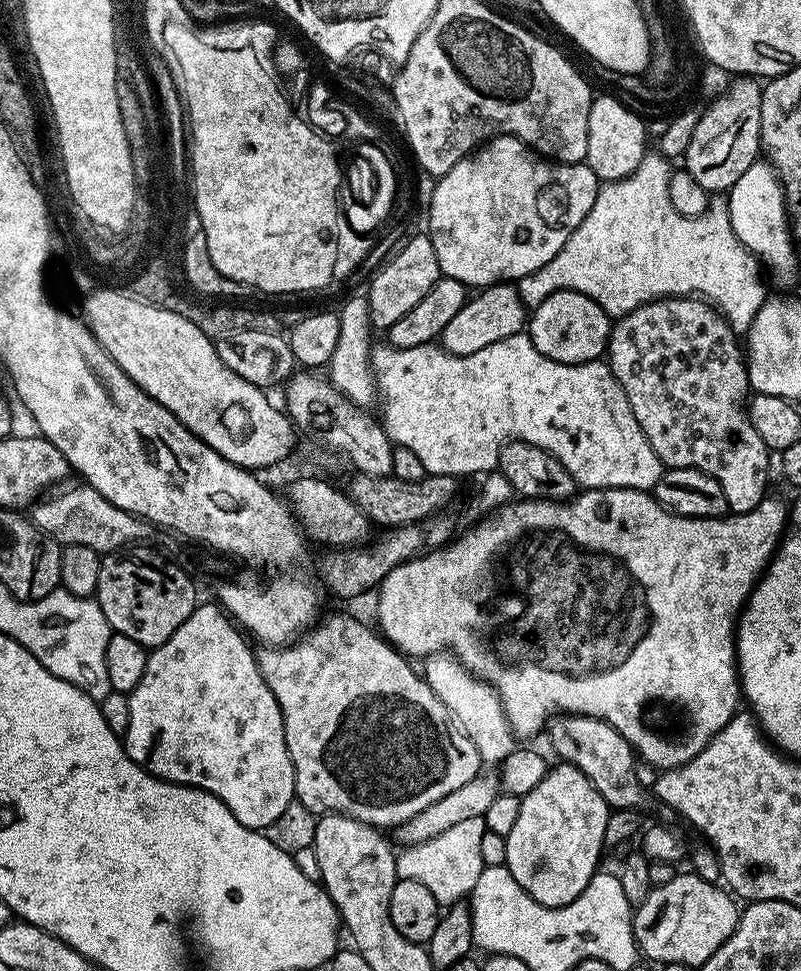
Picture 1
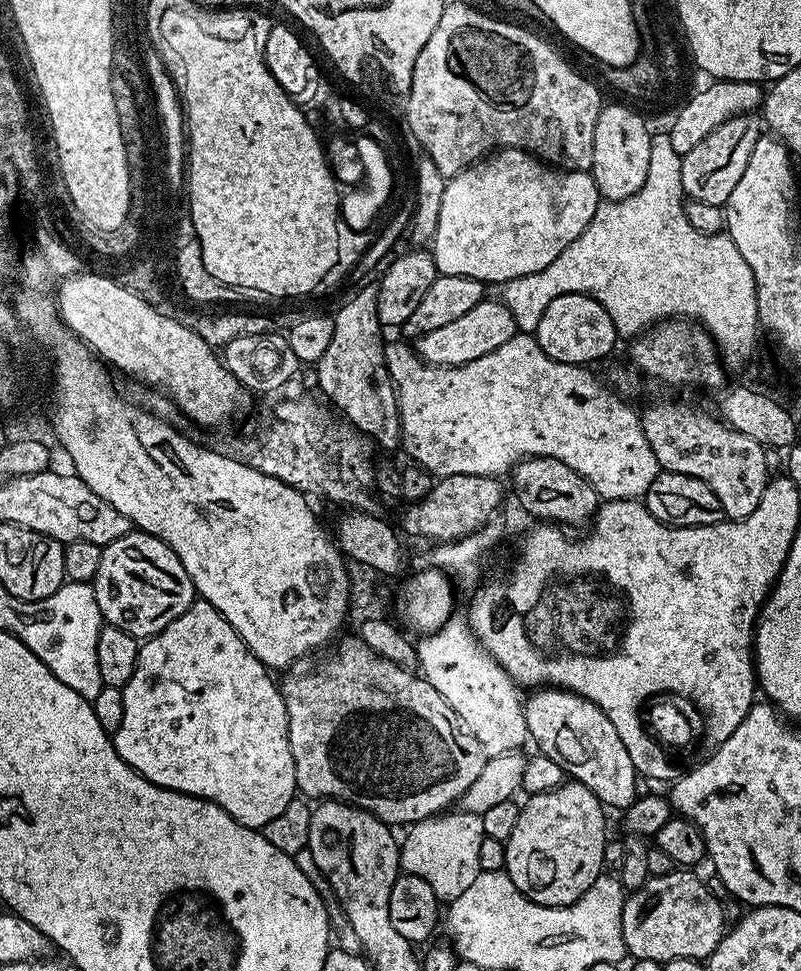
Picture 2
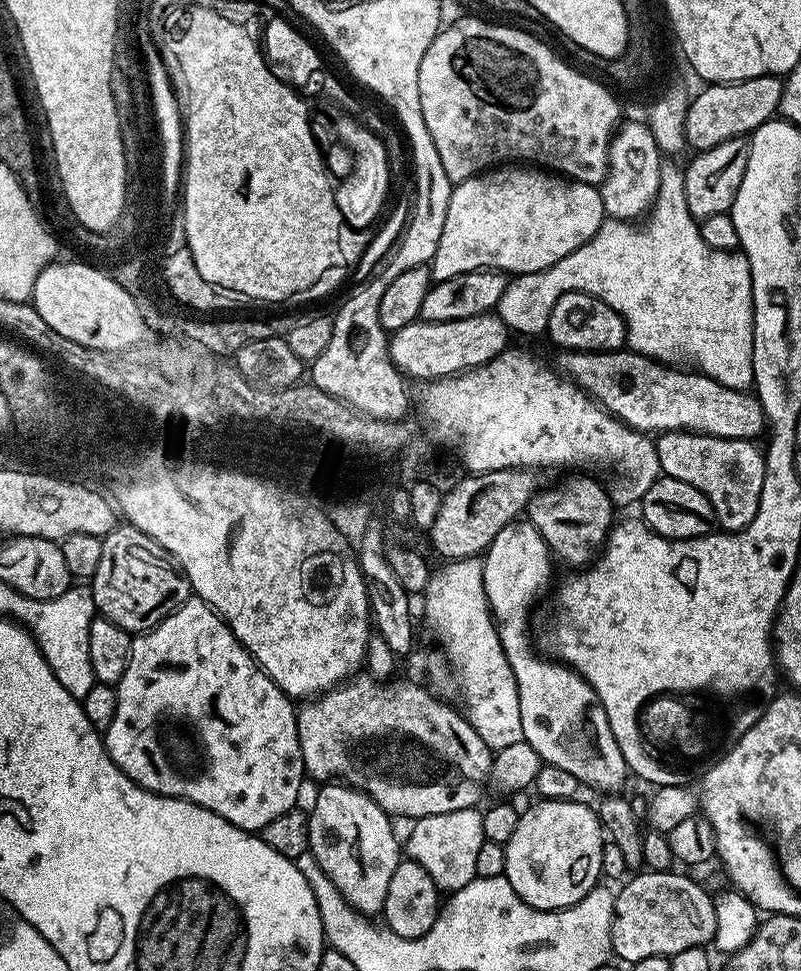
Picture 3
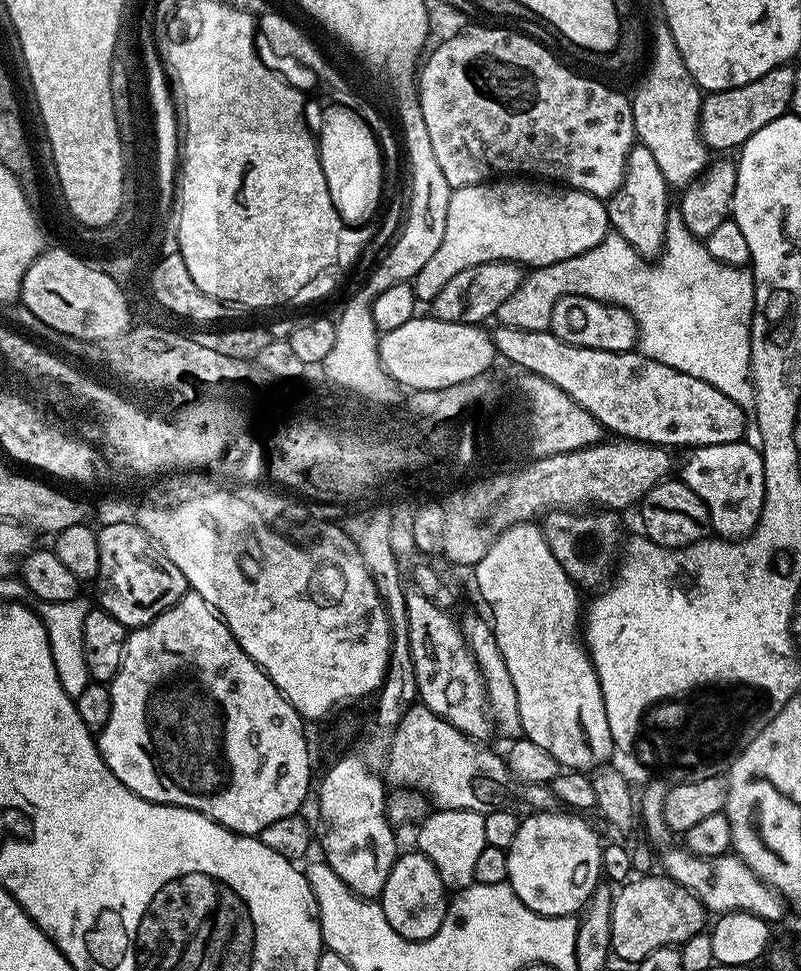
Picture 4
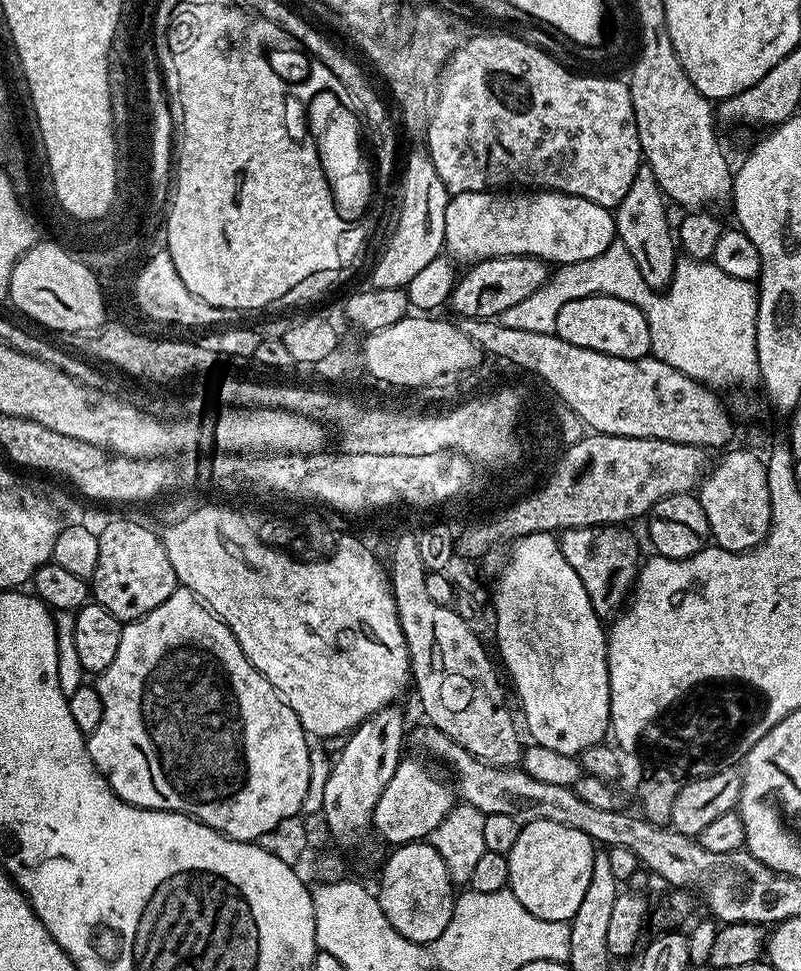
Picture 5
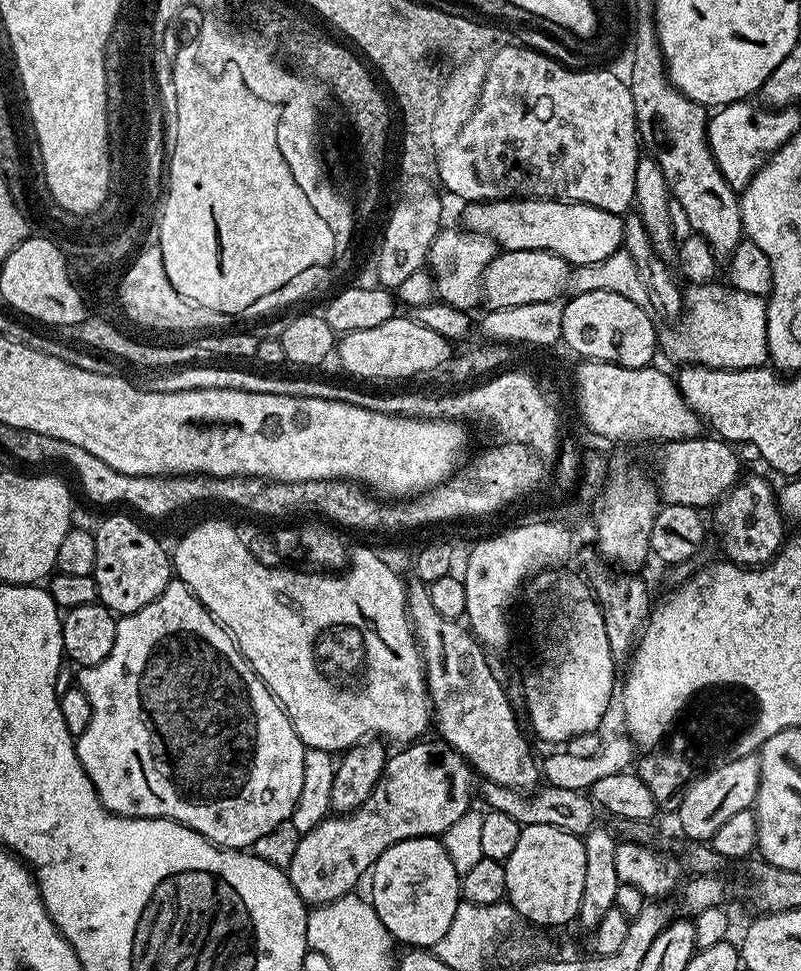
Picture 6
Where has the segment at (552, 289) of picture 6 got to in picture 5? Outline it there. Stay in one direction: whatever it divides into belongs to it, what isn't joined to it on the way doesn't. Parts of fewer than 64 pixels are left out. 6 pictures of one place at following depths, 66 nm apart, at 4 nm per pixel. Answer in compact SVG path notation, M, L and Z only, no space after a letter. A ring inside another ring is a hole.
M495 256L489 260L477 260L471 265L469 272L460 276L460 281L450 288L450 308L460 318L478 318L494 320L499 318L502 310L510 310L517 302L523 302L547 282L550 268L543 260L534 256Z

